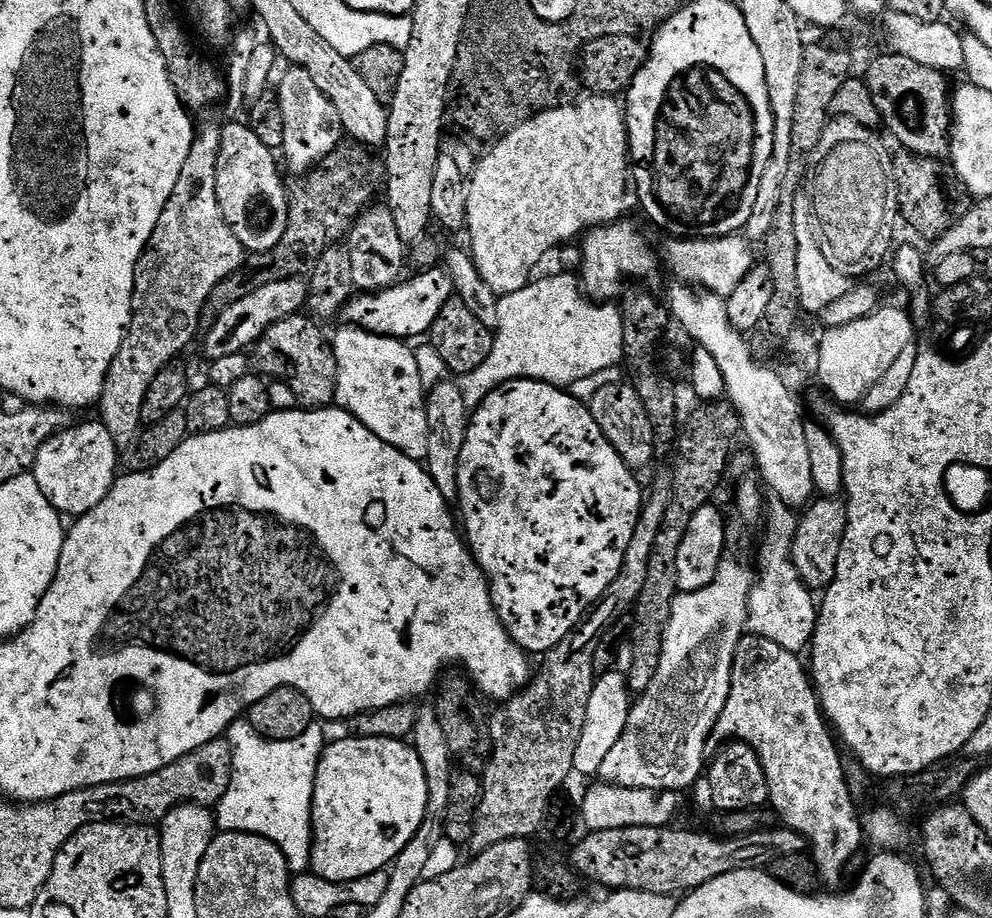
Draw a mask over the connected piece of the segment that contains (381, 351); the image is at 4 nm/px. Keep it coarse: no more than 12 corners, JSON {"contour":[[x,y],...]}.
{"contour":[[341,327],[335,407],[428,459],[426,385],[403,340]]}

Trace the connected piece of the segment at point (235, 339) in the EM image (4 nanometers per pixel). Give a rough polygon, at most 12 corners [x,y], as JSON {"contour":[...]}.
{"contour":[[301,277],[258,286],[207,325],[205,361],[247,353],[308,303]]}

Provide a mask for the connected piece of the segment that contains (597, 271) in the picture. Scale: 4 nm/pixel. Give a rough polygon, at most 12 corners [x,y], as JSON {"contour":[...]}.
{"contour":[[621,218],[583,237],[578,280],[612,302],[627,276],[644,282],[656,256]]}

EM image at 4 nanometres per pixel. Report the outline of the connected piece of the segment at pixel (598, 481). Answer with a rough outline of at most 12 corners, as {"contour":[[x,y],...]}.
{"contour":[[511,380],[458,462],[510,638],[547,654],[603,599],[637,473],[587,403]]}

